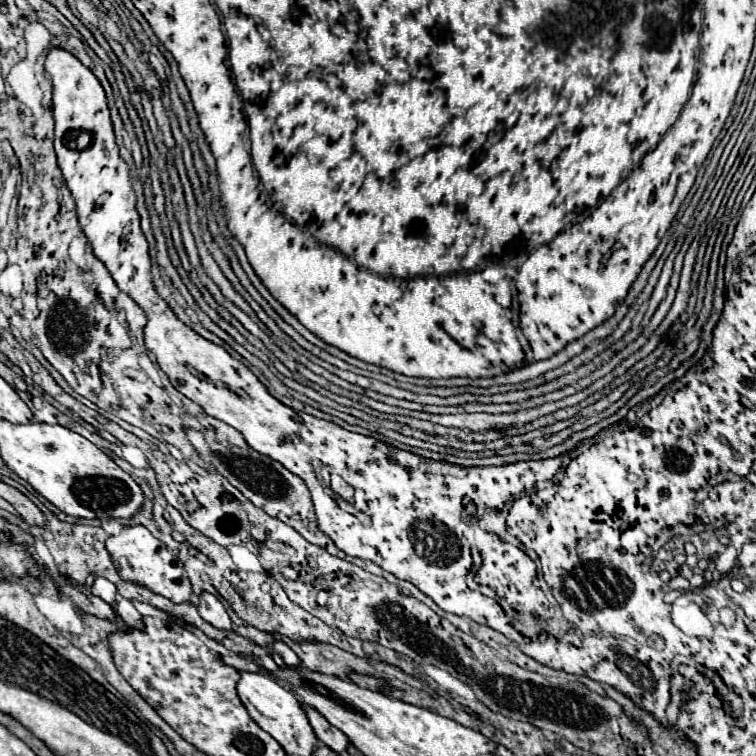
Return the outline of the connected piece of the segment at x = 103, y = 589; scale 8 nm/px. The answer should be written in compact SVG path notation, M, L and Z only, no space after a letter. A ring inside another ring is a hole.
M97 576L95 582L93 582L93 586L91 586L91 594L103 598L103 600L109 602L109 604L113 604L113 602L115 602L115 584L109 582L107 578Z

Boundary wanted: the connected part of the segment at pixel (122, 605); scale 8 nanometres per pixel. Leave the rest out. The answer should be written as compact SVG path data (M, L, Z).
M121 600L117 604L117 614L121 614L121 618L125 620L127 626L133 626L135 630L143 630L145 624L143 624L143 616L135 610L133 602L131 600Z

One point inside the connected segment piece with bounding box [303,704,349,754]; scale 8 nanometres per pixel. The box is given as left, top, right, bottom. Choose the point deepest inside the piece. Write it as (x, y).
(332, 738)

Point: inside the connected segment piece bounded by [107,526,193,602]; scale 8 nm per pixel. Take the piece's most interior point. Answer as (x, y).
(140, 557)

